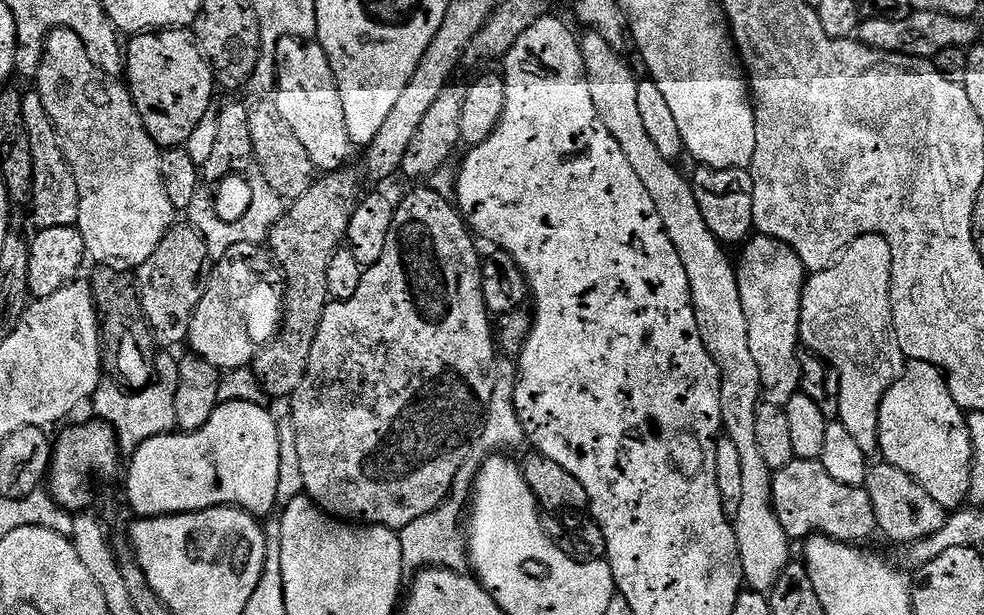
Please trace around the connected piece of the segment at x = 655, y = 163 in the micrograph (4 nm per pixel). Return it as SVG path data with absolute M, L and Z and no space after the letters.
M585 31L579 37L580 53L584 69L588 75L590 86L590 98L594 98L594 110L598 110L598 118L614 134L614 142L622 146L622 154L630 161L630 166L638 173L638 179L646 191L650 193L650 199L654 206L658 206L658 218L662 218L662 226L666 230L668 240L674 242L674 256L686 266L686 278L690 282L690 294L692 295L692 309L698 322L698 330L702 334L702 342L706 350L714 358L714 362L720 371L720 423L723 435L734 442L734 446L740 455L742 462L742 498L738 505L738 514L734 517L734 527L738 538L738 554L742 558L742 570L744 571L744 583L751 591L771 593L774 582L782 574L788 563L793 559L793 541L788 539L786 530L782 530L782 522L778 520L778 514L772 508L772 474L774 469L766 466L762 453L758 451L758 437L754 427L754 414L756 407L762 402L759 370L750 355L749 335L747 333L746 316L742 310L742 299L739 298L738 278L736 277L737 265L728 257L729 249L713 234L710 226L706 226L706 218L702 218L702 210L698 210L698 198L694 198L692 181L687 175L676 169L677 165L671 160L662 158L658 146L646 134L646 126L642 122L642 114L638 110L638 76L628 69L626 61L620 57L621 53L602 34Z

